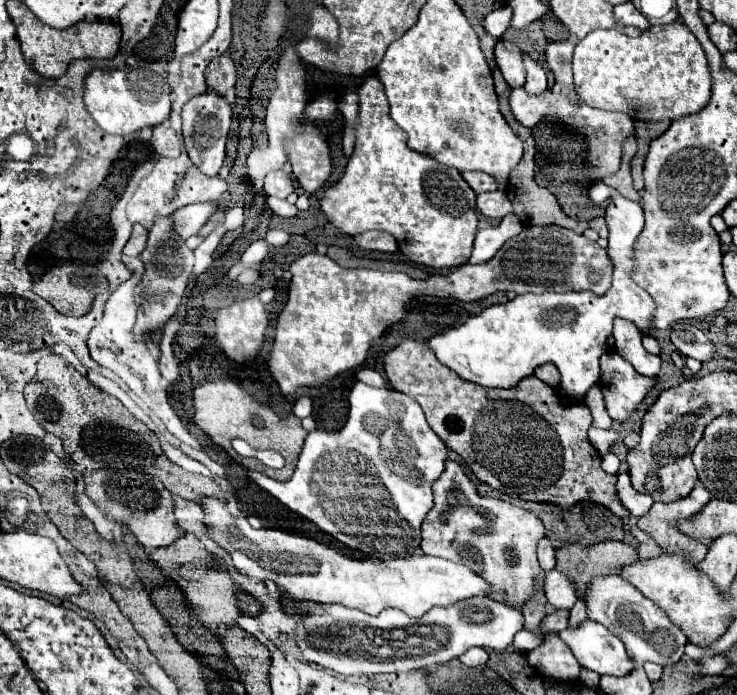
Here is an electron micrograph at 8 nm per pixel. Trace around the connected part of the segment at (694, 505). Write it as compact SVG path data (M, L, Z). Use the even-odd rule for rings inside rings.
M696 486L696 488L690 492L690 496L682 498L682 500L676 500L676 502L670 502L670 504L660 504L660 502L656 502L656 504L638 520L638 528L644 530L644 532L648 532L648 534L658 542L658 546L662 546L664 550L686 550L694 562L704 560L708 546L702 544L702 542L698 542L698 540L694 540L692 536L686 536L684 532L680 532L678 524L680 524L680 520L694 518L694 516L706 506L706 502L710 502L710 500L712 500L712 494L710 494L704 486Z

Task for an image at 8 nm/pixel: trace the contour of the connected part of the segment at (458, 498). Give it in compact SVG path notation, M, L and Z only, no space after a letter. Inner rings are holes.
M448 458L442 476L432 484L434 506L422 522L420 548L428 556L440 556L468 566L498 592L524 604L534 594L534 578L540 572L536 546L544 538L544 526L538 516L510 502L480 496L476 484L464 474L464 468Z

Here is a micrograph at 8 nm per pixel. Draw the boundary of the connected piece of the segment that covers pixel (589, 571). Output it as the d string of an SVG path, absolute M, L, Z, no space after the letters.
M600 542L594 546L566 544L556 550L556 570L572 576L578 598L584 598L586 584L598 574L618 574L620 566L638 560L636 548L626 542Z

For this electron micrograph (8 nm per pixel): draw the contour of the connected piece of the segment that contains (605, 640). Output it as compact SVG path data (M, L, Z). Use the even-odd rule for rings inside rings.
M586 618L584 624L578 624L576 628L568 626L558 636L568 644L582 668L614 676L624 676L632 670L622 640L608 632L600 622Z

